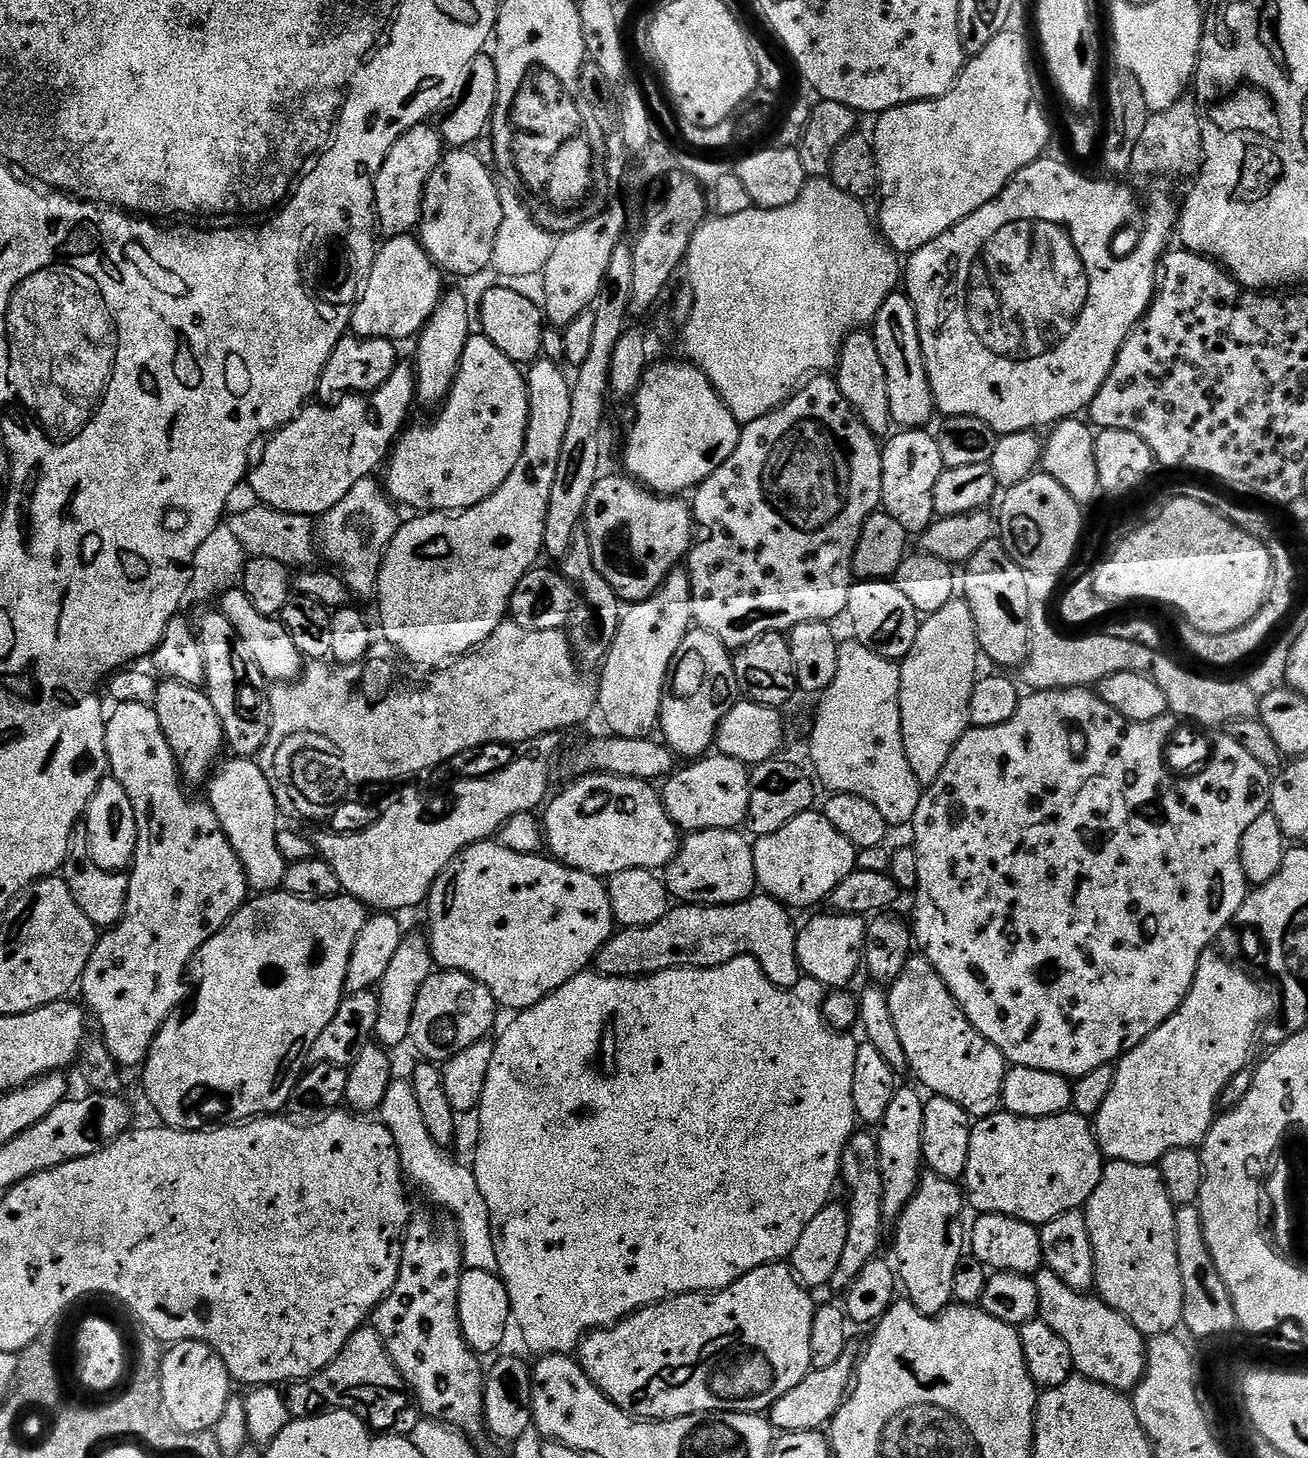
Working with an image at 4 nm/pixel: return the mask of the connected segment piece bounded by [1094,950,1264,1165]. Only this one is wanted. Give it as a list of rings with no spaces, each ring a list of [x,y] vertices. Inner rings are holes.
[[[1209,950],[1202,954],[1198,962],[1196,977],[1192,983],[1190,994],[1182,1002],[1180,1009],[1171,1016],[1162,1026],[1155,1028],[1146,1039],[1136,1048],[1125,1052],[1115,1065],[1116,1077],[1114,1086],[1110,1086],[1110,1094],[1106,1094],[1106,1102],[1096,1111],[1094,1117],[1094,1131],[1096,1140],[1100,1143],[1100,1150],[1108,1160],[1121,1160],[1135,1164],[1155,1165],[1167,1152],[1175,1148],[1196,1148],[1203,1145],[1206,1134],[1212,1128],[1212,1121],[1217,1115],[1216,1099],[1224,1092],[1224,1087],[1243,1070],[1248,1064],[1248,1055],[1252,1052],[1252,1043],[1256,1040],[1256,1023],[1264,1016],[1264,992],[1243,972],[1235,968],[1228,960],[1223,960],[1216,950]]]

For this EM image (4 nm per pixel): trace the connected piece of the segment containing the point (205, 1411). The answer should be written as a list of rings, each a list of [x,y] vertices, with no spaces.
[[[181,1340],[171,1345],[160,1364],[160,1381],[164,1407],[172,1422],[184,1432],[211,1433],[222,1418],[227,1400],[234,1395],[234,1381],[228,1373],[228,1363],[207,1340]]]

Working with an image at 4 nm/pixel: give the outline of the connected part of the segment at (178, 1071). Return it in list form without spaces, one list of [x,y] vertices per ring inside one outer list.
[[[283,890],[256,894],[229,918],[226,926],[222,926],[222,930],[218,930],[218,934],[214,934],[214,938],[207,940],[196,951],[194,972],[196,968],[196,976],[200,979],[200,985],[196,988],[196,997],[193,998],[192,1005],[190,1005],[190,1000],[187,1007],[172,1012],[170,1018],[166,1018],[162,1030],[158,1030],[142,1065],[144,1092],[148,1095],[149,1102],[156,1107],[157,1114],[164,1119],[161,1121],[167,1127],[187,1129],[191,1125],[188,1123],[191,1122],[196,1107],[207,1096],[212,1096],[215,1092],[224,1096],[229,1110],[236,1115],[233,1117],[240,1122],[259,1118],[265,1114],[279,1113],[287,1105],[294,1086],[306,1071],[306,1065],[309,1063],[308,1051],[311,1050],[314,1042],[318,1042],[318,1034],[322,1034],[322,1030],[326,1030],[326,1026],[330,1026],[330,1018],[334,1018],[334,1014],[338,1014],[338,1006],[344,1001],[346,995],[344,983],[350,966],[350,954],[354,950],[354,942],[358,938],[358,934],[362,934],[362,926],[368,920],[369,915],[369,909],[365,905],[347,894],[331,896],[329,900],[307,900]]]

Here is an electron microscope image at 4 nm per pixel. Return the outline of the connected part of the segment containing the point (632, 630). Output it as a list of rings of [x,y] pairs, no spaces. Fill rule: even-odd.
[[[684,570],[671,572],[653,596],[631,605],[621,615],[617,636],[602,661],[602,667],[599,669],[601,670],[600,680],[598,679],[598,712],[599,715],[604,715],[604,720],[608,723],[607,731],[611,735],[647,740],[657,731],[664,683],[668,677],[672,659],[674,654],[678,654],[678,646],[682,646],[693,624],[692,583],[687,571]]]

